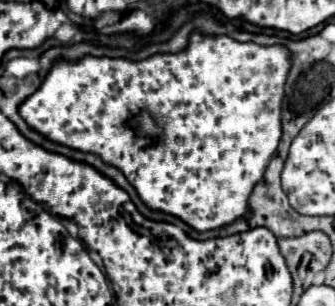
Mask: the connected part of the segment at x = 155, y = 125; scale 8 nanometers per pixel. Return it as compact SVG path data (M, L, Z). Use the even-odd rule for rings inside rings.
M195 32L185 52L155 54L141 62L93 56L77 62L59 60L19 112L33 130L49 140L97 154L103 162L117 166L151 210L169 212L205 232L251 216L249 194L263 178L281 138L281 100L289 66L291 54L285 46L241 44L229 36L213 38ZM133 116L138 120L138 133L129 126Z

